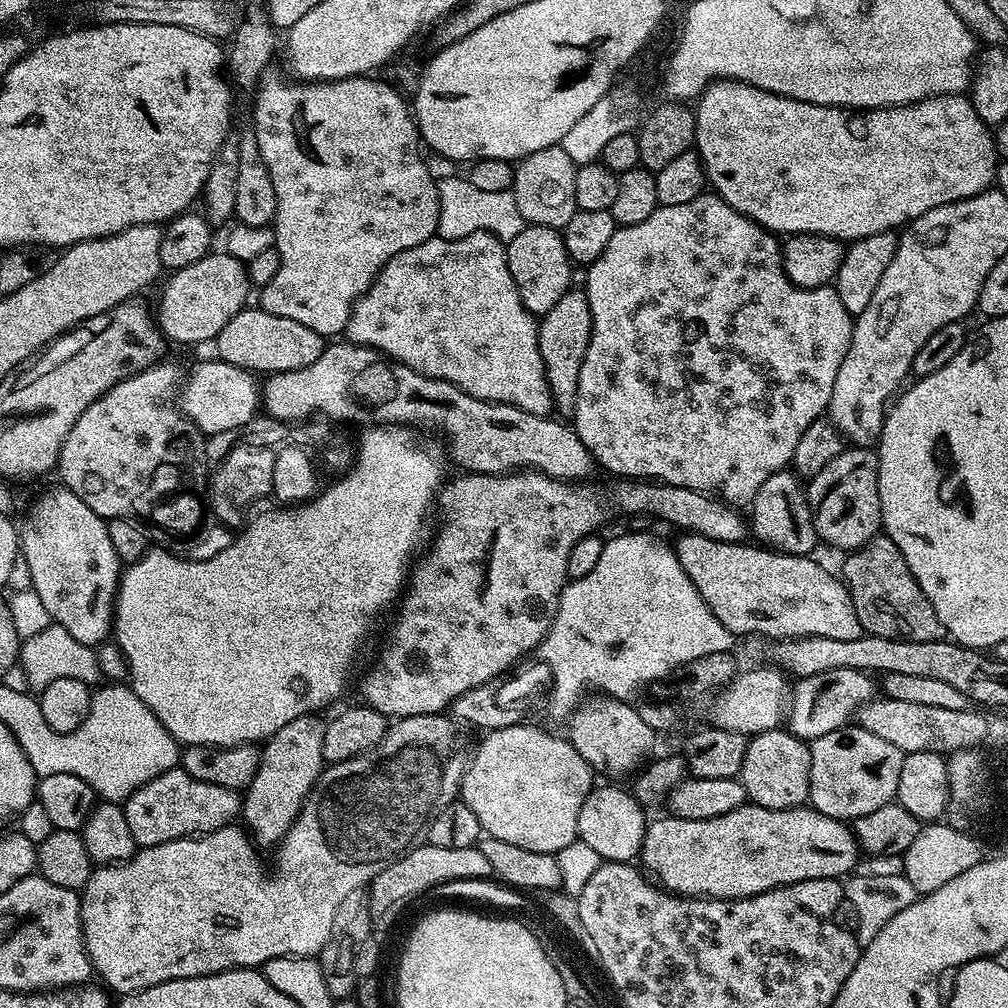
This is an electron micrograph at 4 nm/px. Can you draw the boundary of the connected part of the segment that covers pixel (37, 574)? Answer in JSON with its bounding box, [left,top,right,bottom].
[20,486,122,646]

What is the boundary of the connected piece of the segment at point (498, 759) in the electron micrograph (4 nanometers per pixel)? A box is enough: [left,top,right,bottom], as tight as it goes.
[459,722,594,852]

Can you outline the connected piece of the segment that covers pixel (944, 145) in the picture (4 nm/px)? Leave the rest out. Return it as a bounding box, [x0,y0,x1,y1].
[694,80,998,242]

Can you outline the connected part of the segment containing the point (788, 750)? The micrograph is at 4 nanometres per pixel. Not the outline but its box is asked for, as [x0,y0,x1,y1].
[738,728,812,809]

